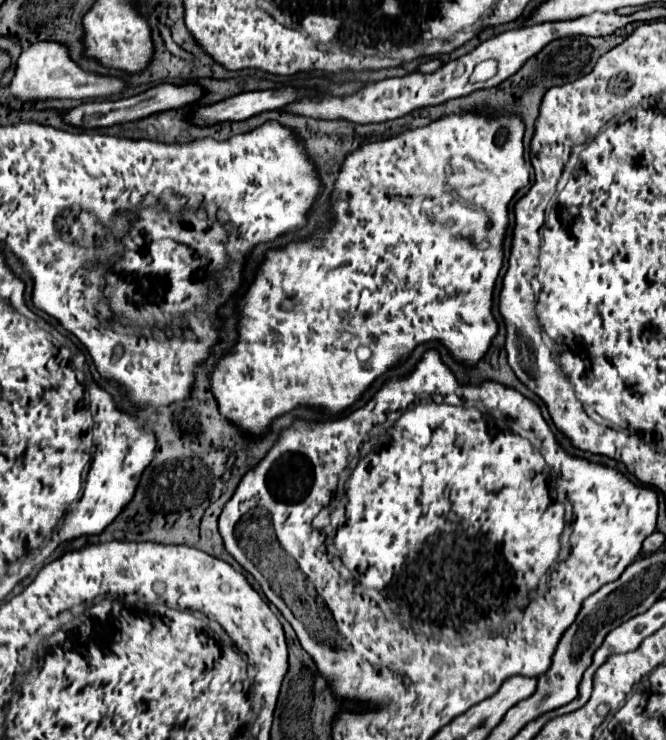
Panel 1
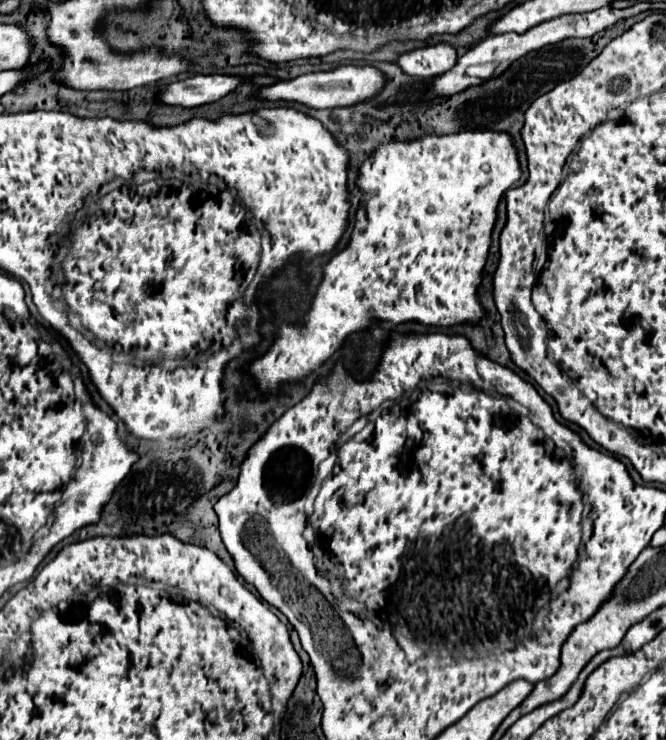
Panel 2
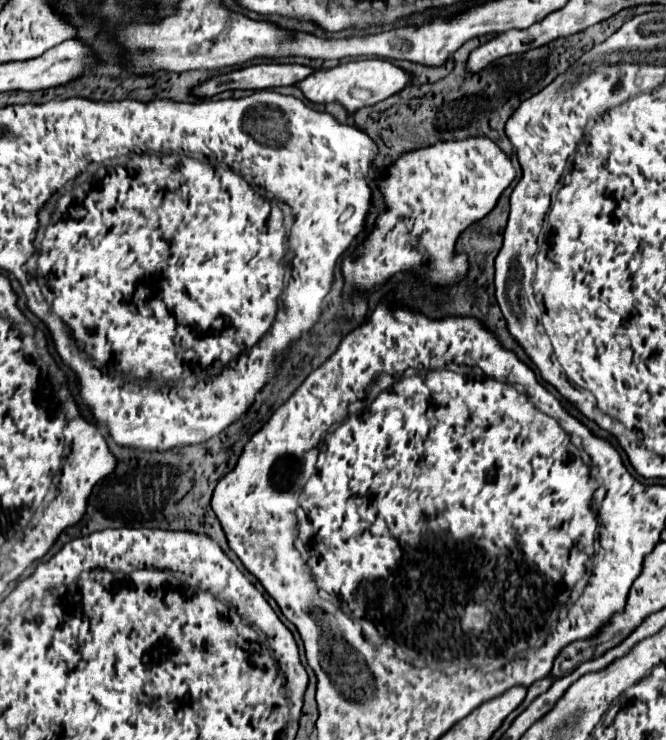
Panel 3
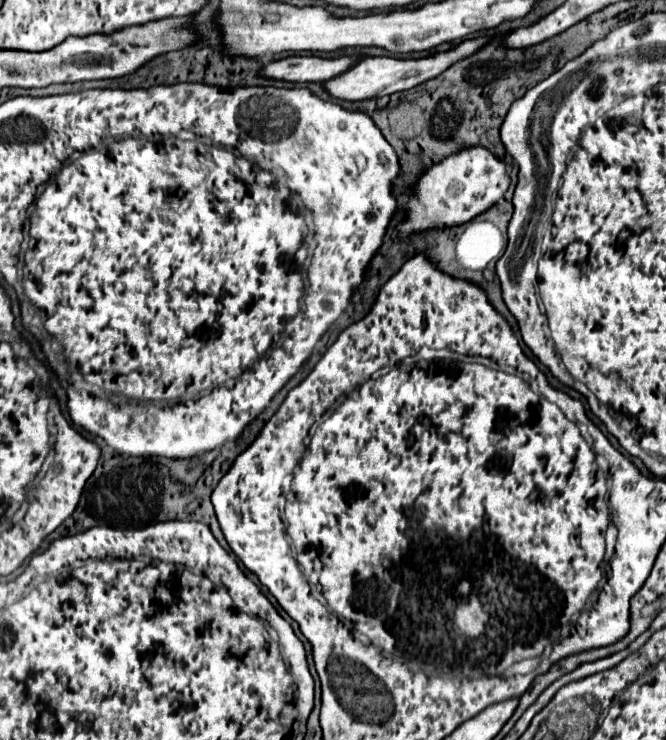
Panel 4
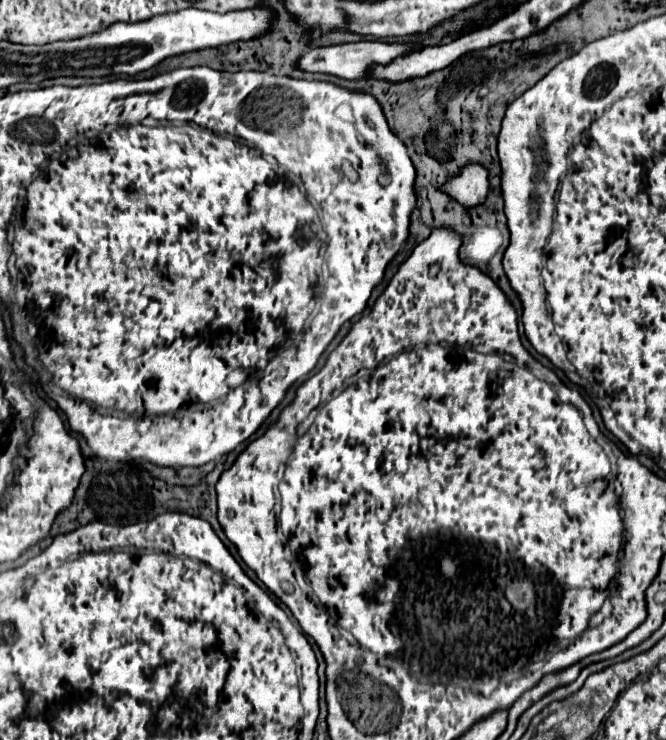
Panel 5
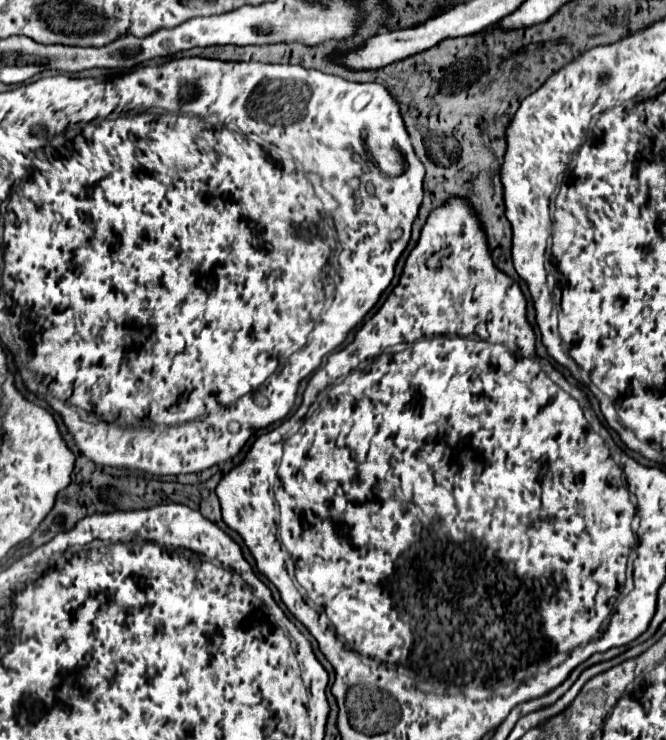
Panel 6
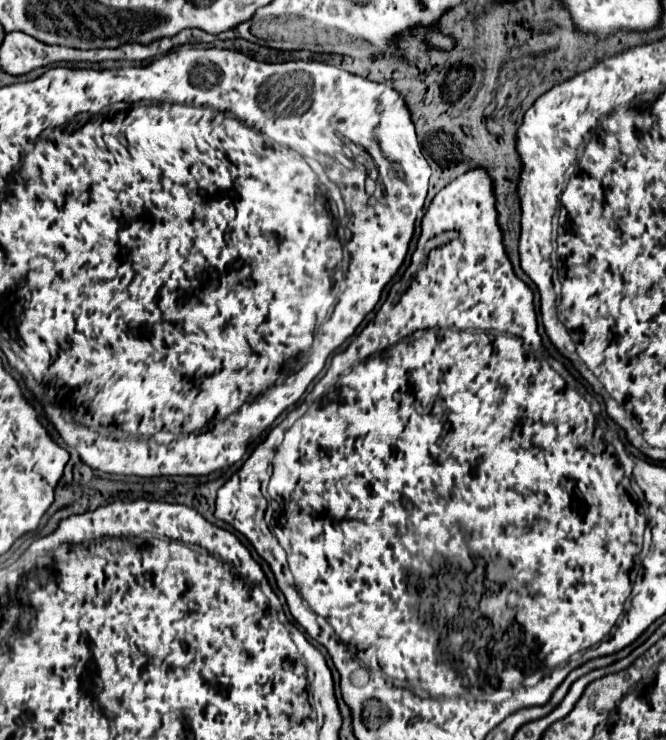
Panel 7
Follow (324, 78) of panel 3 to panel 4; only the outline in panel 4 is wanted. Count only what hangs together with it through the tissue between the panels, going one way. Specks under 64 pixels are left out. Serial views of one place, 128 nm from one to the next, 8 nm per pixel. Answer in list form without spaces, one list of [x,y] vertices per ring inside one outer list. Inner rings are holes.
[[[476,38],[476,40],[464,40],[458,48],[434,54],[428,58],[418,58],[418,60],[400,60],[400,58],[390,58],[390,56],[378,56],[378,58],[362,58],[358,64],[348,68],[348,72],[342,72],[340,76],[322,82],[324,90],[338,100],[348,100],[348,102],[358,102],[358,100],[368,100],[368,98],[380,98],[388,94],[396,94],[402,90],[410,90],[418,86],[420,82],[426,82],[438,74],[442,74],[446,68],[450,68],[454,62],[458,62],[464,56],[470,56],[478,48],[482,48],[488,42],[488,38]]]

